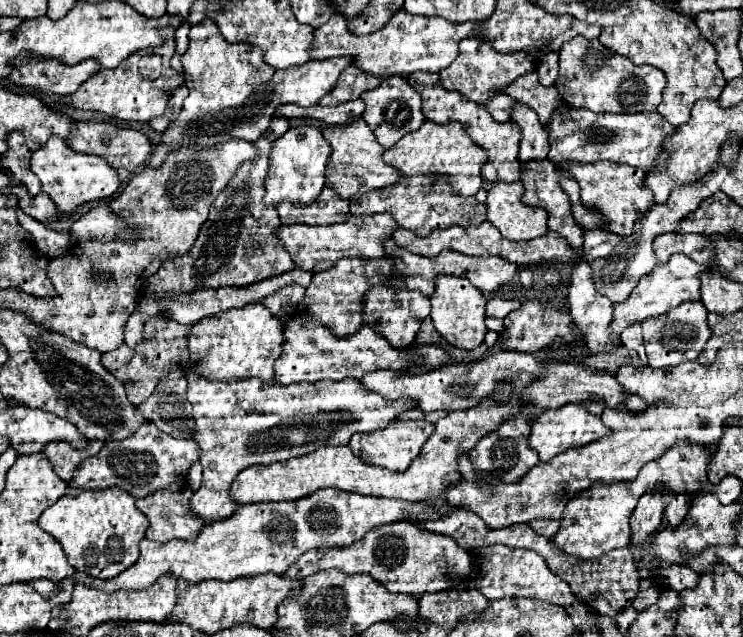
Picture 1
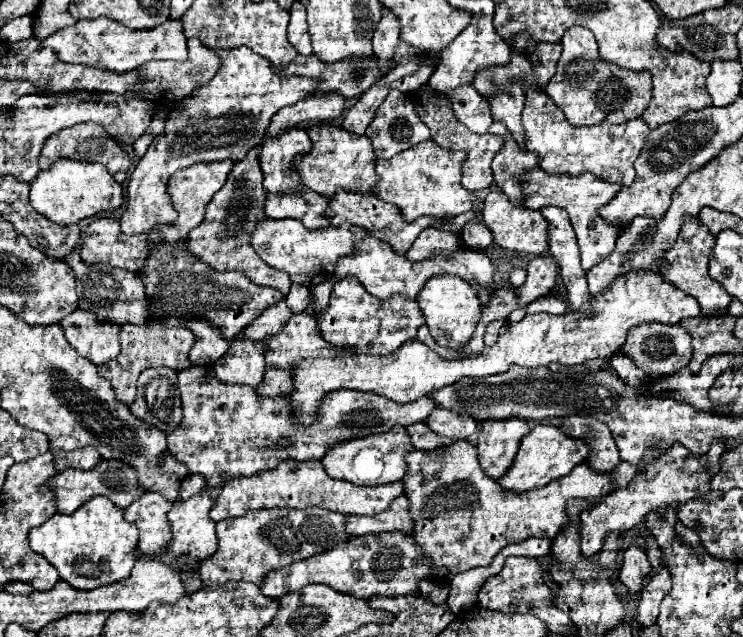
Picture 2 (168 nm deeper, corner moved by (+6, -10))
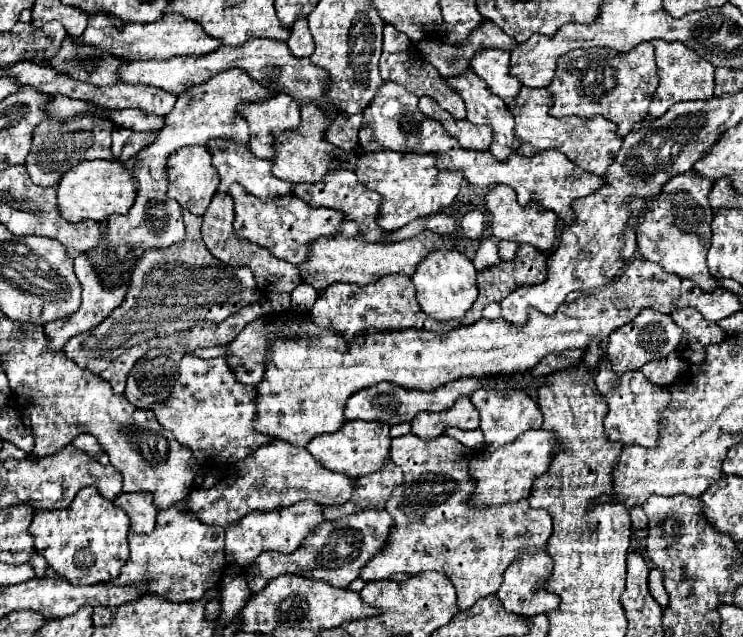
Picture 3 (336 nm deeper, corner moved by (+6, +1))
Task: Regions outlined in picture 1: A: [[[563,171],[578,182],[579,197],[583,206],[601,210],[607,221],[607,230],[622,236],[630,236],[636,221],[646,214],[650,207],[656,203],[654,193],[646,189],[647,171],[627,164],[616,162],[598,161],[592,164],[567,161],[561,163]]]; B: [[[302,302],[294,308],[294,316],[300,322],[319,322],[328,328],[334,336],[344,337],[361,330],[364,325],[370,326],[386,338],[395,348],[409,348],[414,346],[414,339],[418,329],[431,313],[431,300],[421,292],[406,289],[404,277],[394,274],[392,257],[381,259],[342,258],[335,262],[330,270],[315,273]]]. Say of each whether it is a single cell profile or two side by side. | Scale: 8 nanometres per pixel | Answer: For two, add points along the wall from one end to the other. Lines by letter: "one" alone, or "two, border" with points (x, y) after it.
A: one
B: two, border (405, 289), (387, 284), (374, 285), (364, 295), (361, 317), (365, 324)

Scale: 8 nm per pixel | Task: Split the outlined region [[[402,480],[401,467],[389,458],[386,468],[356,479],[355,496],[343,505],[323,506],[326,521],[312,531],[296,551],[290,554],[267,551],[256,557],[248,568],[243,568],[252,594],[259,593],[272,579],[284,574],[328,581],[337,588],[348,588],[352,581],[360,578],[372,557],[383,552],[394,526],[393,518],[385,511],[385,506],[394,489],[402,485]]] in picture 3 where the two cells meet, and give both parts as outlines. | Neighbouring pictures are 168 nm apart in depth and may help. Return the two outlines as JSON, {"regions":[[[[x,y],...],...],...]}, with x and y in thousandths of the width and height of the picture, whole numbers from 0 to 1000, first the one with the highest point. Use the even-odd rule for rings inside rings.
{"regions":[[[[521,721],[520,735],[507,743],[495,744],[478,754],[478,779],[462,793],[435,794],[436,813],[440,818],[455,818],[458,813],[501,801],[511,804],[528,779],[530,768],[541,761],[542,744],[538,732]]],[[[490,801],[490,804],[458,813],[455,818],[439,816],[420,834],[394,868],[359,865],[345,874],[334,892],[327,892],[334,922],[339,932],[349,931],[370,906],[394,901],[441,912],[454,923],[468,923],[474,912],[485,907],[501,874],[515,867],[529,826],[529,813],[518,801],[511,804]]]]}

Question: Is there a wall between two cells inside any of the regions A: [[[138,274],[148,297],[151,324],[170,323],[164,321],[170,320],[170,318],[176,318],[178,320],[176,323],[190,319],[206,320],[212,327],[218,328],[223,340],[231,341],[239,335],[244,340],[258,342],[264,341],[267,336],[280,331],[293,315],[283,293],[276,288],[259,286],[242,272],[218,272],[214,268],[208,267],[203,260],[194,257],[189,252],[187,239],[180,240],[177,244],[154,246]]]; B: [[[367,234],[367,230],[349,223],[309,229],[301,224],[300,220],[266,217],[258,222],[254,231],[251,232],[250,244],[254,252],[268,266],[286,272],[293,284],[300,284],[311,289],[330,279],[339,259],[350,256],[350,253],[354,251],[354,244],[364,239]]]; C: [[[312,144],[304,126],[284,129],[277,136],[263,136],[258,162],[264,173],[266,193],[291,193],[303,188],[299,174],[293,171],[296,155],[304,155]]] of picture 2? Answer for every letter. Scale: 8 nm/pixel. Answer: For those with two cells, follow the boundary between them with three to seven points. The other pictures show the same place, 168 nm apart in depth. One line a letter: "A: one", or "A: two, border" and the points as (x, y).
A: two, border (284, 299), (268, 306), (244, 327), (239, 334)
B: one
C: one

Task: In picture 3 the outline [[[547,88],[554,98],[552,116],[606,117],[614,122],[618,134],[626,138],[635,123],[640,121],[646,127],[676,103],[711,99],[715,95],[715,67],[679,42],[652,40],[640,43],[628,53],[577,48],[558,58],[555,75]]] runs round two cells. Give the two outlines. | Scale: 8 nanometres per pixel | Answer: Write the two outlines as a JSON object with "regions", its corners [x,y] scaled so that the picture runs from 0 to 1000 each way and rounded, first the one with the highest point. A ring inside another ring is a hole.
{"regions":[[[[878,63],[876,69],[882,78],[887,132],[871,177],[861,188],[865,199],[894,181],[910,162],[957,155],[962,149],[962,105],[956,96],[948,94],[948,89],[919,68]]],[[[876,66],[861,68],[845,83],[817,75],[777,75],[751,91],[747,118],[736,137],[746,154],[740,177],[746,184],[816,184],[826,192],[832,210],[843,217],[855,193],[871,177],[886,132]]]]}

